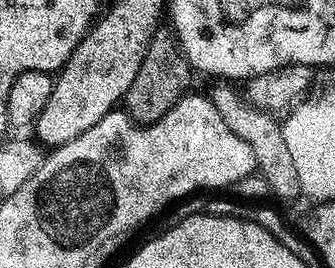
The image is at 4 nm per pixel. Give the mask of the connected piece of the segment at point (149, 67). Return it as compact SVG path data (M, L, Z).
M158 27L156 34L151 38L147 54L143 54L139 74L135 74L135 82L131 82L123 98L125 115L137 126L155 123L190 91L189 83L192 82L193 76L195 77L194 69L181 51L177 37L168 27Z

